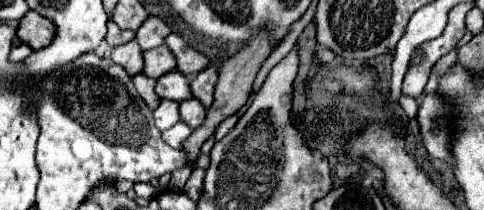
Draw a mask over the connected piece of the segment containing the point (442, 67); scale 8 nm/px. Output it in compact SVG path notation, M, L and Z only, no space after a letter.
M450 54L443 56L432 68L429 80L423 93L416 99L417 103L421 102L421 99L427 95L427 93L435 92L438 88L438 82L440 77L445 74L453 64L456 63L457 54Z

